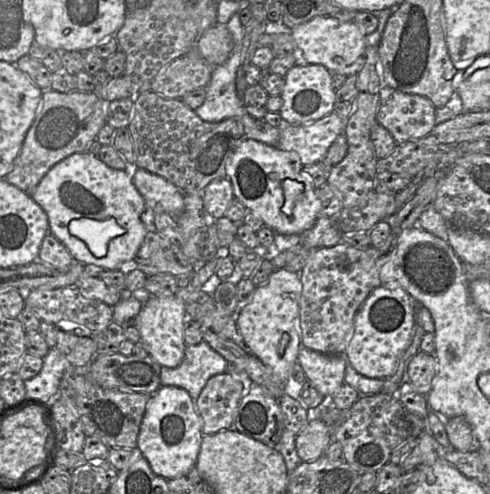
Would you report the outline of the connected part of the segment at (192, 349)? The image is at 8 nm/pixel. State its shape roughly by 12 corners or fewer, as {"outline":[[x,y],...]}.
{"outline":[[205,341],[186,345],[182,362],[161,367],[161,386],[195,402],[228,362]]}

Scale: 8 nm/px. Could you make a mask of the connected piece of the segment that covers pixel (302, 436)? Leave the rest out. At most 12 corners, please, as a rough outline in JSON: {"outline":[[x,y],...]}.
{"outline":[[315,419],[295,436],[302,462],[325,456],[331,429]]}

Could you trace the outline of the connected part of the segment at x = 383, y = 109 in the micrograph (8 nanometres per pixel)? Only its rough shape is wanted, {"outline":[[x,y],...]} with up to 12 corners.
{"outline":[[382,86],[376,122],[398,144],[429,135],[427,97]]}

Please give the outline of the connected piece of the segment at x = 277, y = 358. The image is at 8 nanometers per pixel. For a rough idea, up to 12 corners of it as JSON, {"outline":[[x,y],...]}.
{"outline":[[275,269],[237,327],[300,401],[300,274]]}

